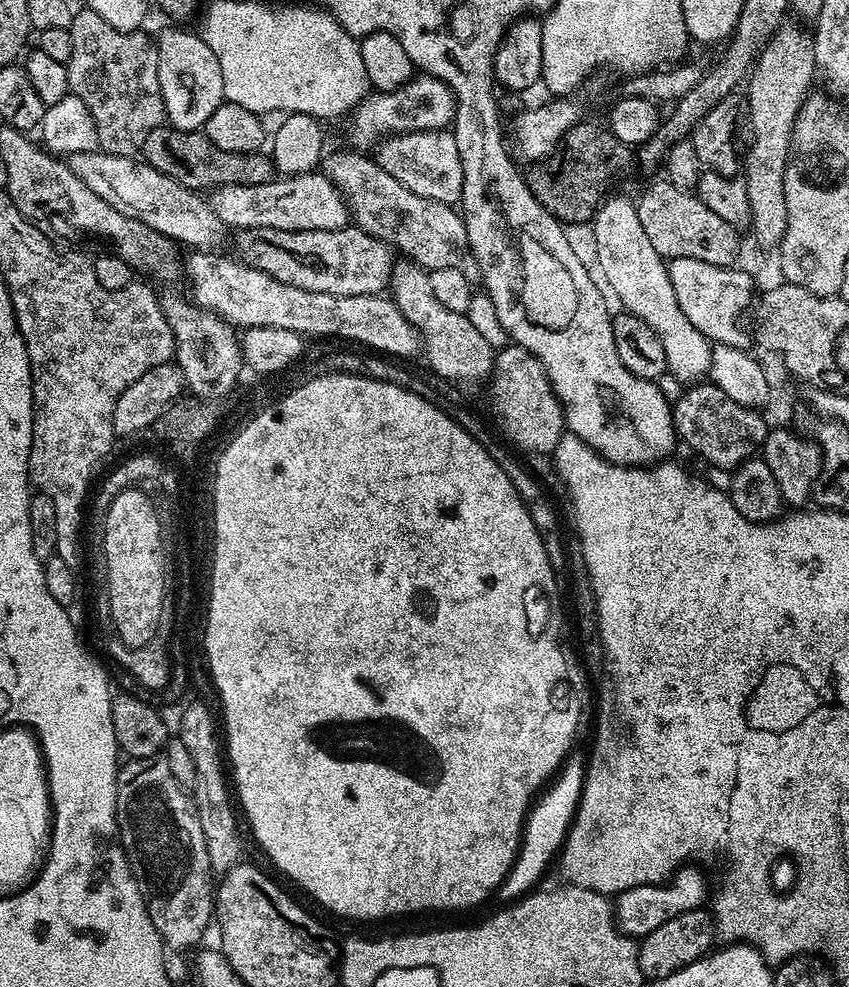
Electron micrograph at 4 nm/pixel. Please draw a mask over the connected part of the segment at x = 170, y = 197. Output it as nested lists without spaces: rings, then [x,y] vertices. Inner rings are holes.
[[[79,152],[70,158],[74,174],[98,194],[118,214],[126,214],[126,218],[134,218],[150,230],[168,237],[177,245],[189,244],[192,250],[216,250],[224,240],[226,226],[222,218],[212,209],[211,203],[204,200],[199,191],[174,182],[162,170],[154,170],[154,166],[145,164],[130,156],[115,156],[109,152]]]

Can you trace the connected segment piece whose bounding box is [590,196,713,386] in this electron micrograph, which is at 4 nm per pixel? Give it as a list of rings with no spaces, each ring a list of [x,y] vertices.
[[[624,196],[605,199],[596,210],[591,228],[603,283],[612,287],[613,294],[620,299],[619,307],[642,318],[642,322],[658,334],[662,350],[666,350],[668,372],[676,375],[681,385],[703,381],[712,371],[713,345],[692,325],[690,318],[682,314],[682,306],[678,306],[678,298],[674,298],[674,286],[670,286],[665,257],[650,246],[650,238],[646,238],[646,230],[642,230],[642,222],[638,222],[635,203]]]

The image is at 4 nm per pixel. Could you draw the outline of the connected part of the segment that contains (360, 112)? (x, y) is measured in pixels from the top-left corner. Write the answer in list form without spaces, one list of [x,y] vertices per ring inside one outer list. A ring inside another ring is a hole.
[[[416,74],[410,82],[393,92],[373,91],[352,109],[347,117],[347,147],[352,150],[372,150],[387,137],[401,136],[403,132],[439,132],[447,129],[455,119],[456,96],[450,86],[433,76]]]

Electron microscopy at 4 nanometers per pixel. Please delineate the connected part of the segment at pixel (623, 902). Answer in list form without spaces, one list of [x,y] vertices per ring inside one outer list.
[[[681,866],[665,883],[634,886],[630,890],[619,893],[614,900],[616,926],[626,936],[643,938],[658,930],[658,926],[670,922],[670,918],[678,918],[678,914],[686,914],[695,908],[705,907],[709,899],[707,896],[707,878],[696,869],[696,866]]]

